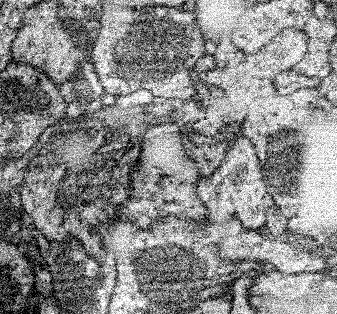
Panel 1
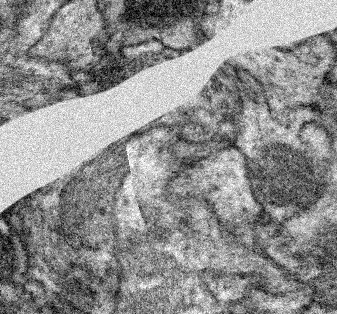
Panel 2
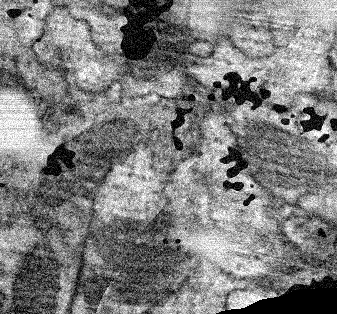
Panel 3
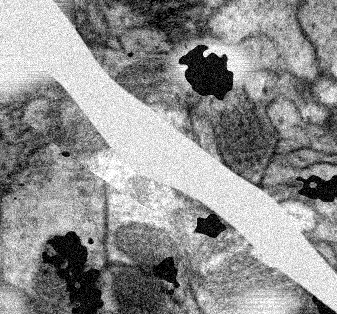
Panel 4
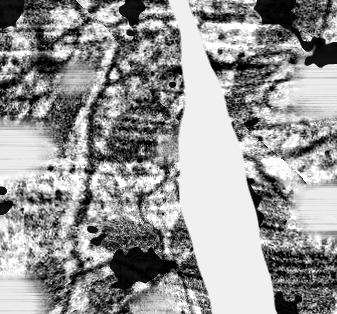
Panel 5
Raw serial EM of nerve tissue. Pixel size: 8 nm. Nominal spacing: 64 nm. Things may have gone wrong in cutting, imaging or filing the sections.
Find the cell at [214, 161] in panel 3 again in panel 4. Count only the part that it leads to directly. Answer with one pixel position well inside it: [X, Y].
[205, 134]

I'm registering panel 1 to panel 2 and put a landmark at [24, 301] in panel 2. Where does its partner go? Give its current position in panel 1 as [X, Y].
[18, 260]

